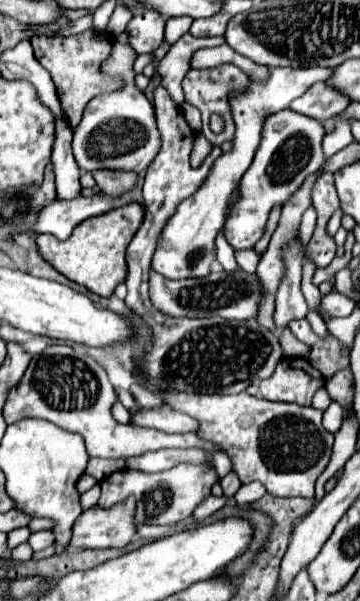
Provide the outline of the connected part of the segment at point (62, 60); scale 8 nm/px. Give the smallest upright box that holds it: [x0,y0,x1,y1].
[31,31,123,129]

